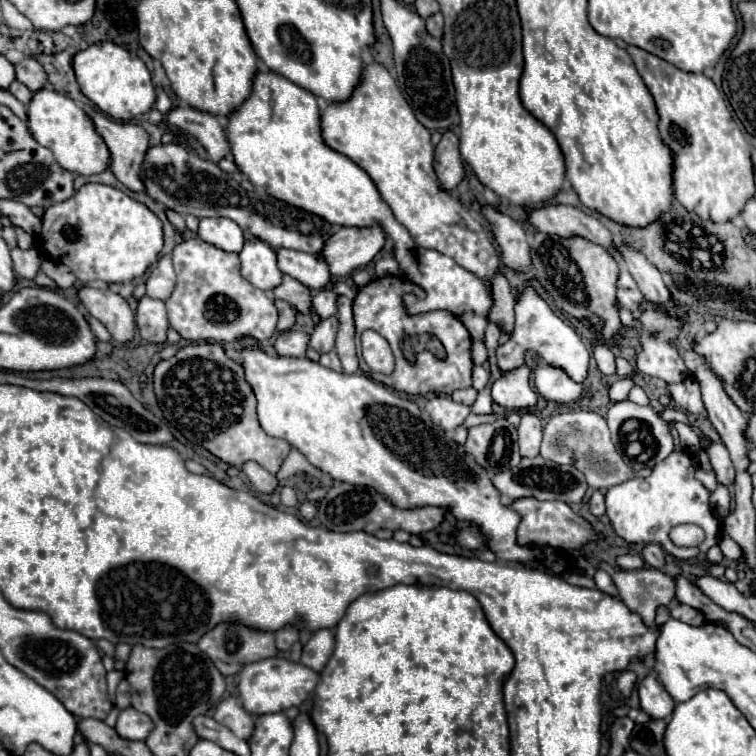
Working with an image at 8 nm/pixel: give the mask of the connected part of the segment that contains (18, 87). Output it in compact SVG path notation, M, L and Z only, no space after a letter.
M14 80L14 82L10 84L8 92L10 92L10 94L14 94L22 104L28 104L28 102L30 102L30 98L32 98L32 92L30 92L22 82L18 82L18 80Z

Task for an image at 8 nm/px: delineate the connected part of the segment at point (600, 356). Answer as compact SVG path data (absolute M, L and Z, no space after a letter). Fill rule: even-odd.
M596 346L594 348L594 358L596 358L596 364L598 364L600 372L614 374L614 352L610 348Z

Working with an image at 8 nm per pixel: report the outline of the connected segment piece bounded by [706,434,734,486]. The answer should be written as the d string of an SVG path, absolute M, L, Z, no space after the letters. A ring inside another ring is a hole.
M714 436L714 442L712 446L706 450L708 456L710 456L710 462L712 462L712 470L716 472L716 478L720 484L728 486L734 482L734 466L732 466L732 460L730 460L730 454L726 450L726 446L722 444L722 440L718 436Z

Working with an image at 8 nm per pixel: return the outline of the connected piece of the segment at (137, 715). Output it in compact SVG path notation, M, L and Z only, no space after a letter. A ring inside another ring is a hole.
M126 708L126 710L120 712L118 722L116 722L114 728L116 728L120 738L126 738L126 740L146 740L146 736L150 734L152 726L154 724L152 724L152 720L146 714L138 712L134 708Z

